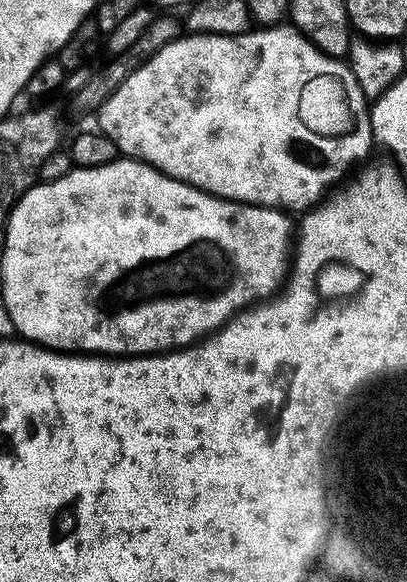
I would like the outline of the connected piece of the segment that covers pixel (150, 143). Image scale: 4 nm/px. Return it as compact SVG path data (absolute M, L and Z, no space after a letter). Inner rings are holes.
M279 23L273 27L258 27L231 37L211 33L183 35L178 40L168 43L156 55L152 55L139 69L132 71L132 75L128 75L128 79L124 79L124 83L116 87L116 91L100 106L97 113L97 128L104 135L108 135L112 143L116 143L123 158L142 161L172 179L203 189L204 192L212 193L216 197L225 197L228 201L281 207L286 211L309 211L315 208L327 196L326 189L333 190L333 185L357 161L364 160L370 153L370 145L375 144L374 132L370 126L368 98L360 91L360 83L356 83L349 64L345 60L322 53L306 36L286 23Z

